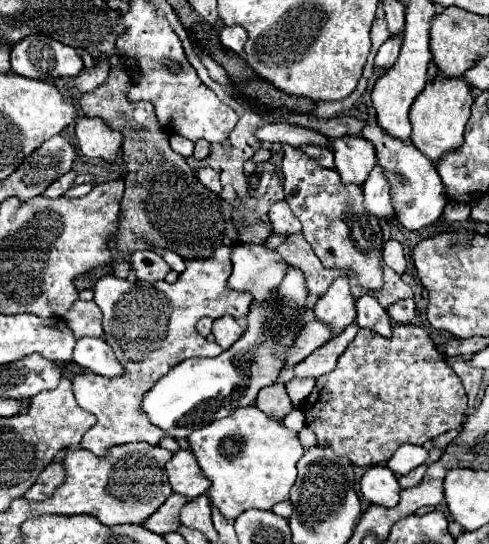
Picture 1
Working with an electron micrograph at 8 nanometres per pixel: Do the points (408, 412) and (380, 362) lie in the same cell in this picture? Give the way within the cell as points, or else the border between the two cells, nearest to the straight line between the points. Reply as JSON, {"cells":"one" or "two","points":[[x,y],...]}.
{"cells":"one","points":[[383,392]]}

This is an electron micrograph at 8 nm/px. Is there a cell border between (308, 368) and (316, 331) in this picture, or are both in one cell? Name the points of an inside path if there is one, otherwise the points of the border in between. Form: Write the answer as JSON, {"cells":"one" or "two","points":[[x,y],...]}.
{"cells":"two","points":[[294,368],[298,363],[304,361],[308,355],[314,354],[314,351],[329,343],[337,334]]}

